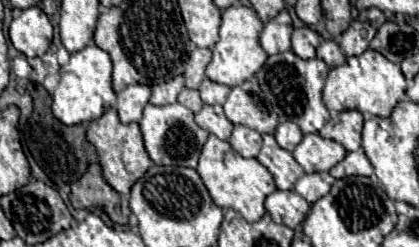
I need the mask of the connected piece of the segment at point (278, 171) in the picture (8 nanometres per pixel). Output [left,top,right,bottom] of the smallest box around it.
[258,135,304,189]

